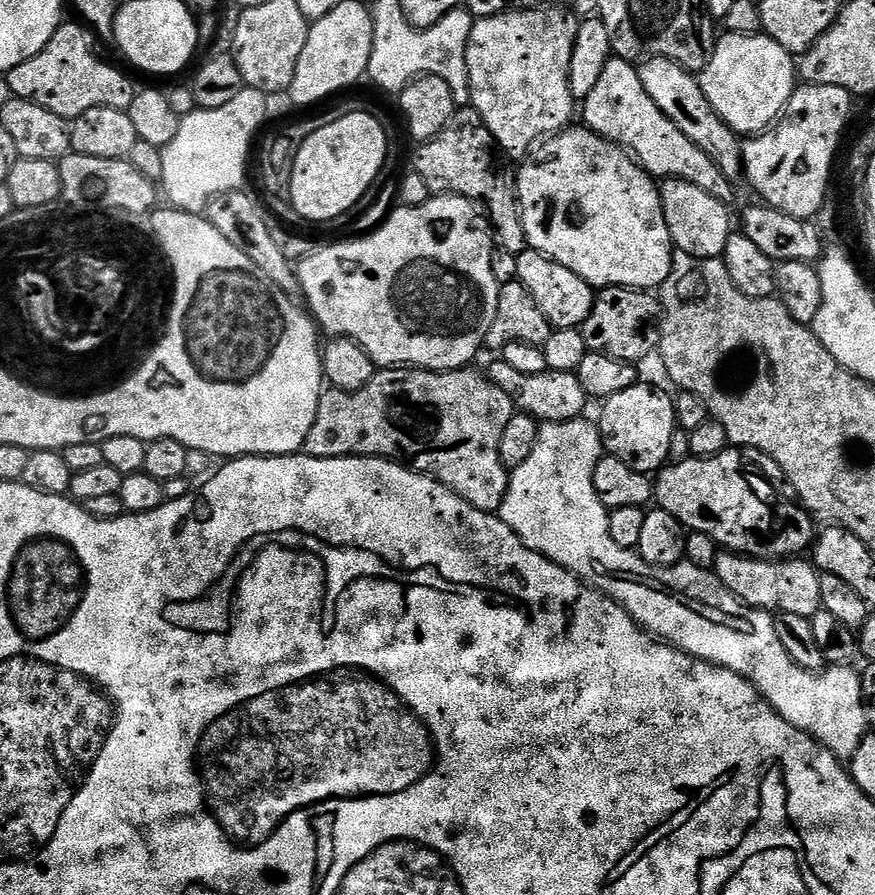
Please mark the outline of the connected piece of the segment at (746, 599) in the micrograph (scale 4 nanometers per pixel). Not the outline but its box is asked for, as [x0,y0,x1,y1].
[714,550,821,618]

